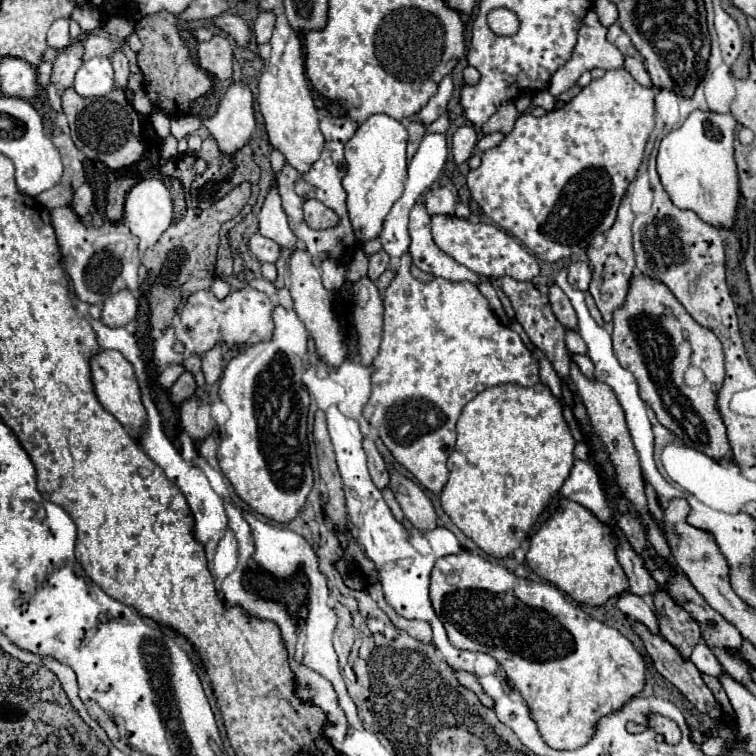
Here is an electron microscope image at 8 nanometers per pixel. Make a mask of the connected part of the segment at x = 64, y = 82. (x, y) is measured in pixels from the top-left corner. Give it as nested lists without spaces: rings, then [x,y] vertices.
[[[74,40],[64,54],[60,54],[56,60],[54,60],[54,68],[52,68],[52,84],[64,92],[66,88],[72,86],[72,78],[76,74],[76,70],[82,66],[82,42],[80,40]]]

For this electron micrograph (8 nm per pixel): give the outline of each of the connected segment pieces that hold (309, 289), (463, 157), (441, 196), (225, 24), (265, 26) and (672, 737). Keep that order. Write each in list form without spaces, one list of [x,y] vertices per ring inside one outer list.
[[[298,246],[292,252],[288,268],[290,268],[290,294],[294,300],[294,310],[298,318],[304,322],[306,330],[310,332],[316,344],[316,354],[326,362],[326,366],[338,368],[346,360],[346,342],[344,342],[344,332],[340,328],[340,322],[334,314],[332,296],[322,286],[322,274],[316,266],[312,266],[312,258],[308,258],[308,252],[302,246]]]
[[[462,126],[454,132],[454,136],[452,136],[452,154],[454,154],[456,164],[462,164],[472,156],[474,144],[476,144],[476,130],[472,126]]]
[[[432,186],[424,196],[424,206],[426,206],[426,212],[430,216],[434,216],[434,214],[452,216],[454,208],[456,208],[456,198],[448,188]]]
[[[226,12],[226,14],[218,16],[218,18],[214,18],[214,24],[220,30],[224,30],[226,34],[230,34],[236,40],[238,46],[242,46],[242,48],[248,46],[248,42],[250,42],[250,28],[248,28],[248,24],[240,16],[234,16],[234,14]]]
[[[264,10],[264,12],[258,14],[258,20],[256,20],[256,24],[254,24],[254,34],[256,34],[258,44],[270,40],[272,30],[274,30],[274,24],[276,24],[276,16],[274,16],[274,12]]]
[[[650,714],[648,716],[648,728],[662,734],[666,744],[678,744],[680,738],[682,738],[682,732],[680,732],[678,724],[674,720],[670,720],[670,718],[660,716],[660,714]]]

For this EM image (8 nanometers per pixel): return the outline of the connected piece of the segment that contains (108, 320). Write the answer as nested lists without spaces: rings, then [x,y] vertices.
[[[122,290],[120,294],[114,294],[104,302],[102,308],[102,322],[110,328],[120,328],[130,324],[136,318],[138,312],[138,300],[130,290]]]

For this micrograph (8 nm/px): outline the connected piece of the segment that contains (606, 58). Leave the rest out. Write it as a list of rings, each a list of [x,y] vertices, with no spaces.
[[[590,10],[578,32],[578,44],[572,52],[572,58],[552,76],[552,82],[548,86],[548,92],[552,96],[566,92],[586,70],[622,68],[624,54],[606,40],[606,32],[608,30],[600,24],[596,12]]]

